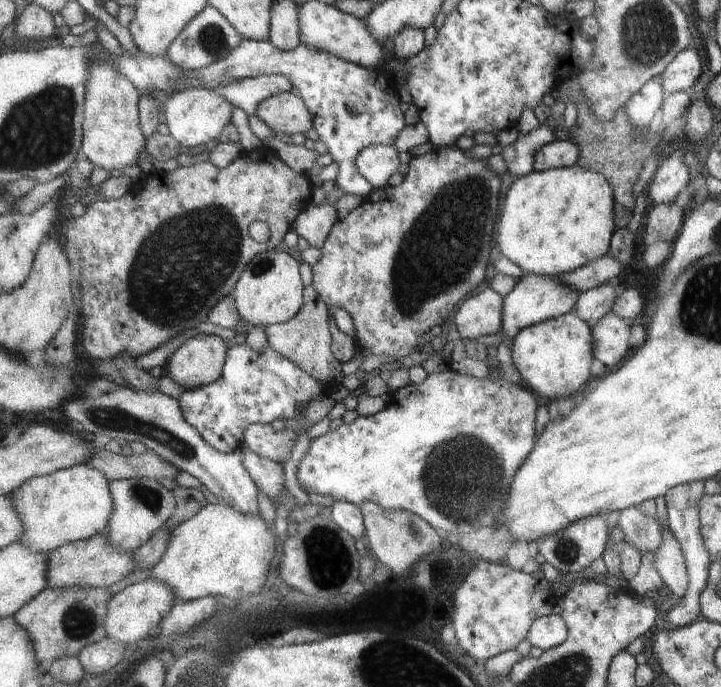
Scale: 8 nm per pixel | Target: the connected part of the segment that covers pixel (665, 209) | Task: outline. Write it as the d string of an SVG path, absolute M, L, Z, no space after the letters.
M675 202L652 205L651 210L647 212L647 220L645 220L645 227L643 228L642 242L644 248L651 246L657 240L672 243L677 236L684 215L682 209Z

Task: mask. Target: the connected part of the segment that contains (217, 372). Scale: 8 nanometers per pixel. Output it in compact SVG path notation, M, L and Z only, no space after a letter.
M200 333L180 345L169 358L169 376L187 390L217 382L223 376L228 352L223 338Z

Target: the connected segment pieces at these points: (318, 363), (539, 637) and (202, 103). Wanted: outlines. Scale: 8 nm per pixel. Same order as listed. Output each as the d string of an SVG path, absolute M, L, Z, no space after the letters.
M311 284L305 287L305 306L293 320L274 324L265 329L270 345L277 352L287 356L295 364L299 364L313 378L321 380L321 384L325 382L325 384L333 387L334 385L343 384L344 376L340 367L341 362L332 351L333 342L332 332L329 330L329 316L331 316L330 306Z
M559 615L537 618L529 631L528 641L532 646L546 651L559 646L567 638L565 622Z
M190 88L189 90L176 92L166 97L166 99L164 115L170 134L179 144L194 152L207 149L219 138L221 132L225 130L225 126L231 124L234 106L225 96L221 96L215 90Z

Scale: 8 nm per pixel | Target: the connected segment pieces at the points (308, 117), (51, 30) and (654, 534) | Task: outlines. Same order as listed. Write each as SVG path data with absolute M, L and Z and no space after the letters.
M284 92L263 100L255 115L277 134L305 134L313 128L312 112L299 93Z
M31 2L19 14L15 31L19 38L41 40L53 37L57 32L57 24L49 10Z
M635 506L623 508L617 524L623 532L624 542L632 544L639 552L656 550L661 542L657 518L641 515Z

